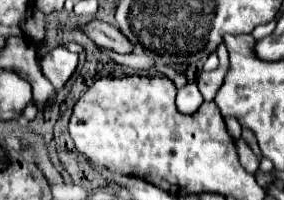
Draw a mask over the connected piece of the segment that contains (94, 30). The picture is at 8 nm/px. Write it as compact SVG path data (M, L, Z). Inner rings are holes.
M95 19L83 31L103 49L109 49L109 51L115 51L115 53L121 53L121 55L133 53L133 49L135 49L135 45L117 27L109 25L105 21Z

